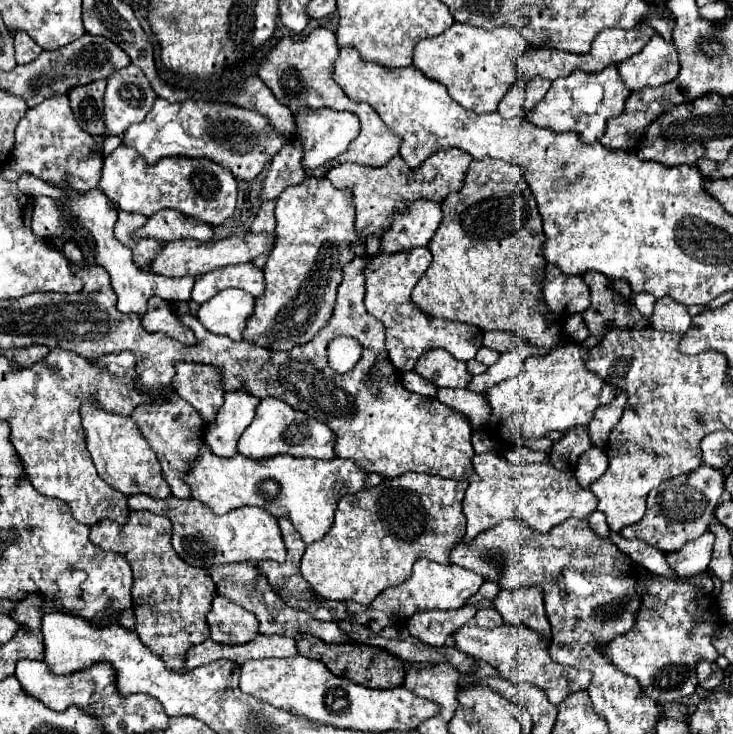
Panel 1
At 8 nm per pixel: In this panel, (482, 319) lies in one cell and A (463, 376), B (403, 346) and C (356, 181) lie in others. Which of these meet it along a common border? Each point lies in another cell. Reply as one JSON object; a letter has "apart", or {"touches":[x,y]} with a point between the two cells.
{"A":"apart","B":{"touches":[430,314]},"C":{"touches":[462,184]}}

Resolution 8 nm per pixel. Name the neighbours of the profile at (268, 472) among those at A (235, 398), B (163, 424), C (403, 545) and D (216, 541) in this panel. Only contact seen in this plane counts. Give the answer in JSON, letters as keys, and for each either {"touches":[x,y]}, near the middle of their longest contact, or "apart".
{"A":{"touches":[215,453]},"B":{"touches":[188,470]},"C":{"touches":[334,516]},"D":{"touches":[233,508]}}

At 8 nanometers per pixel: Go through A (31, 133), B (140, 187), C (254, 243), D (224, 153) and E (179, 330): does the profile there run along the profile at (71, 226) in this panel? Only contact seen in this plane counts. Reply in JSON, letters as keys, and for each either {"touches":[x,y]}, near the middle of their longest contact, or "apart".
{"A":{"touches":[79,191]},"B":{"touches":[108,198]},"C":{"touches":[171,276]},"D":"apart","E":{"touches":[150,298]}}

